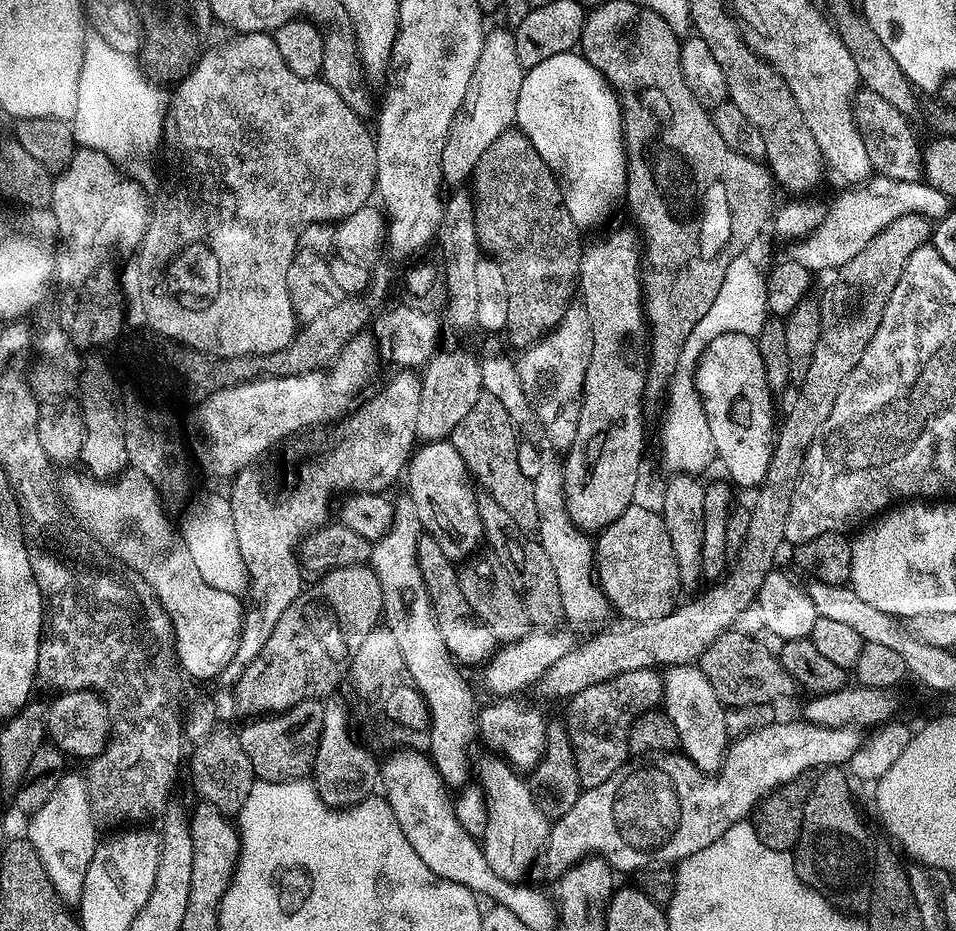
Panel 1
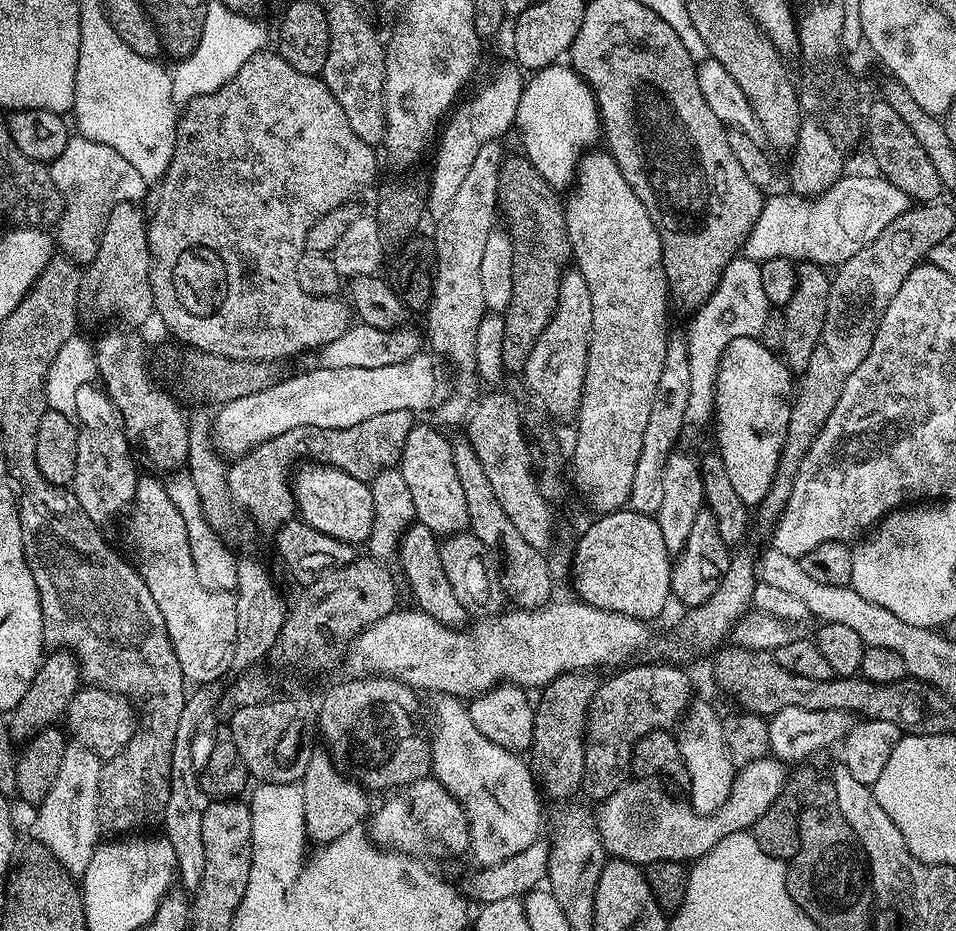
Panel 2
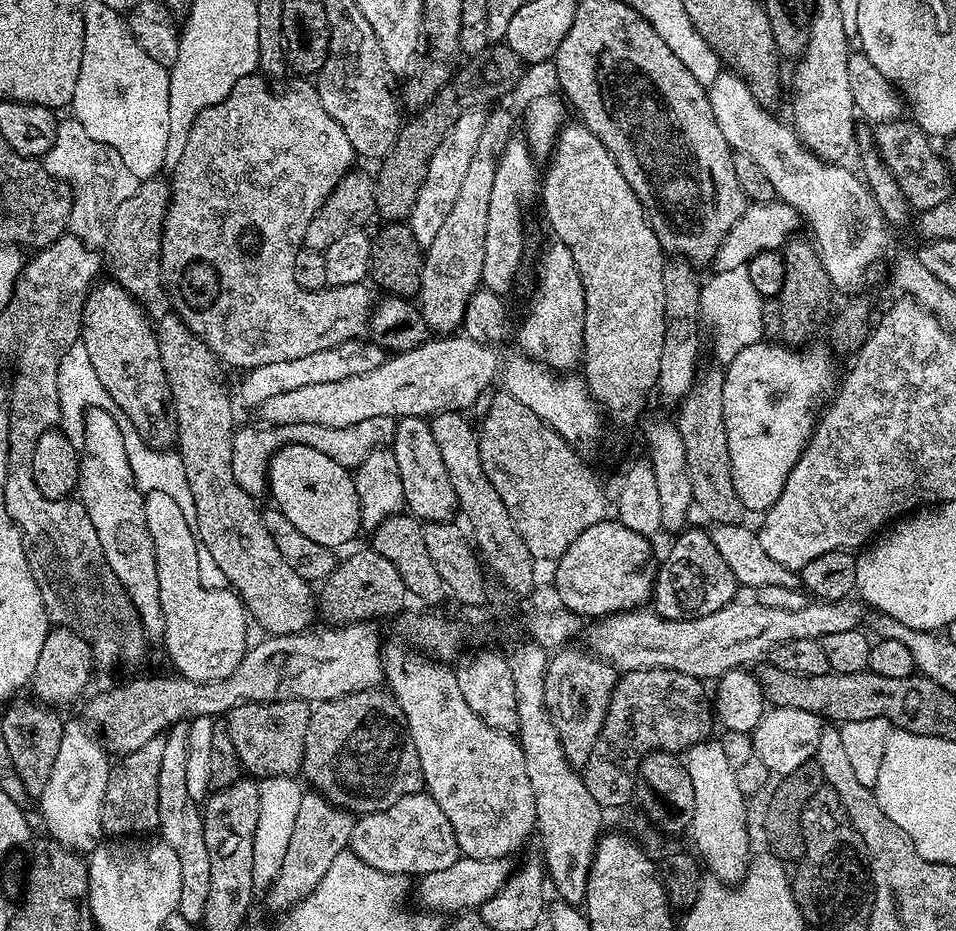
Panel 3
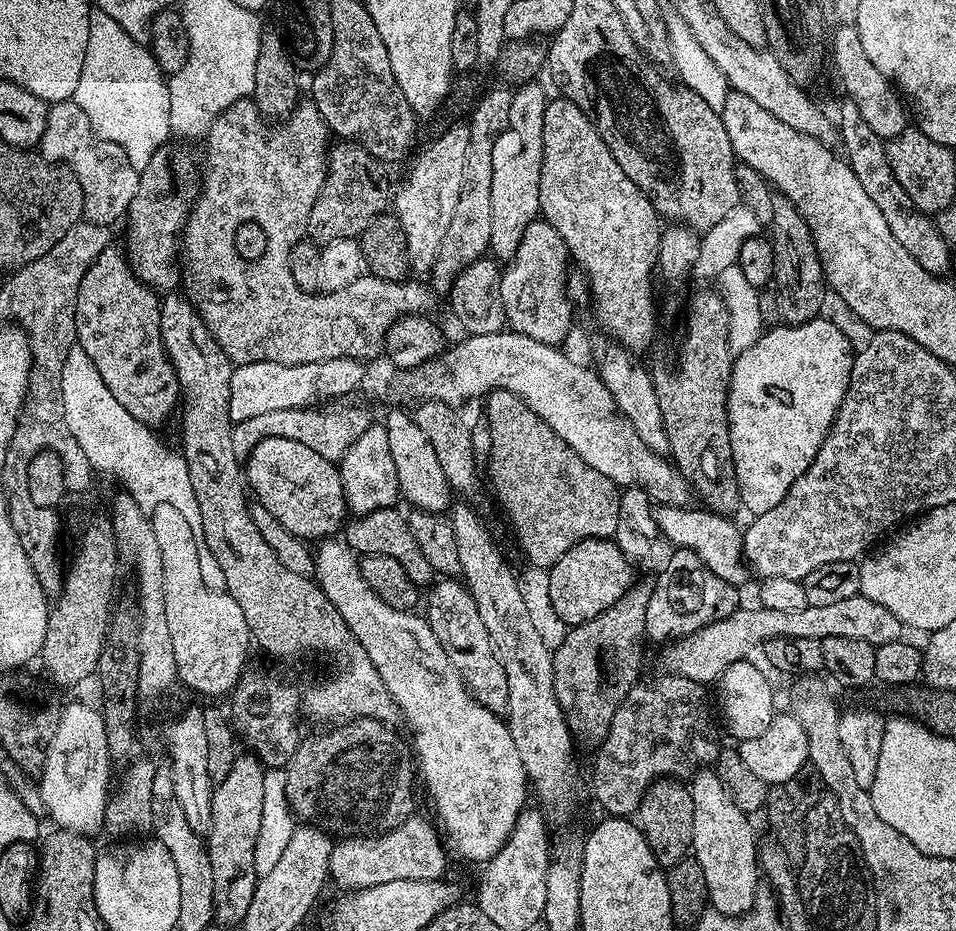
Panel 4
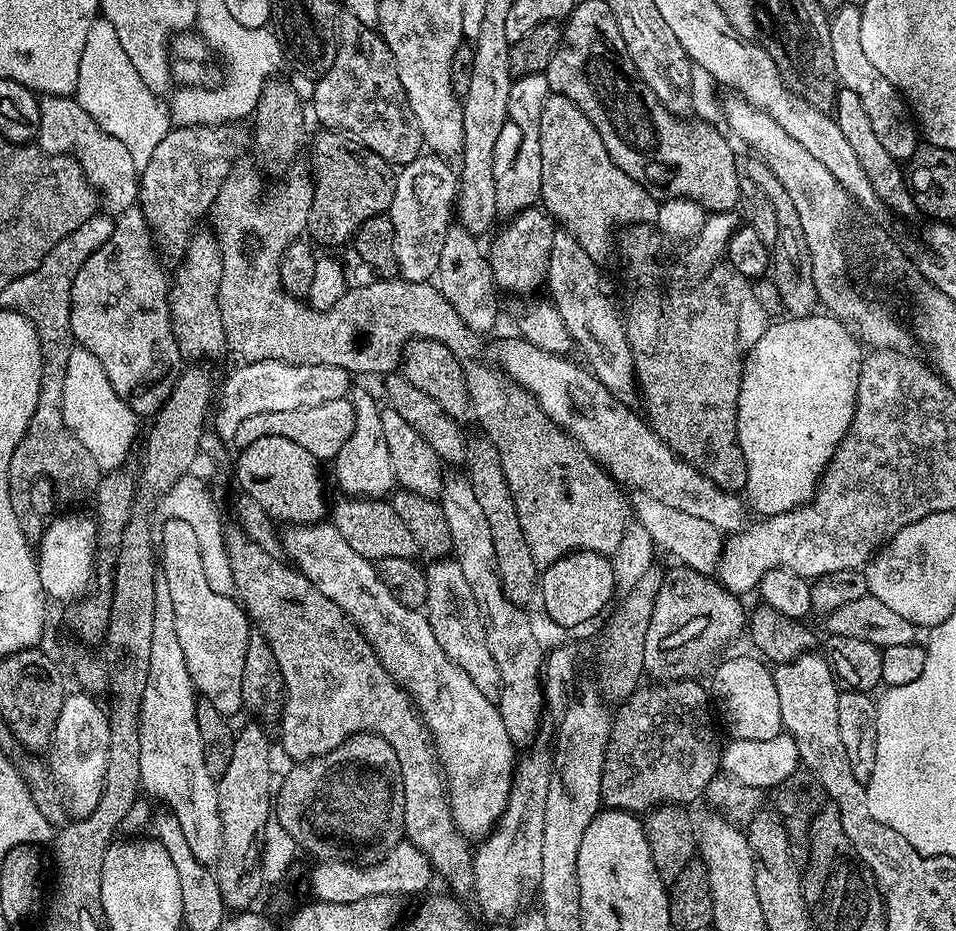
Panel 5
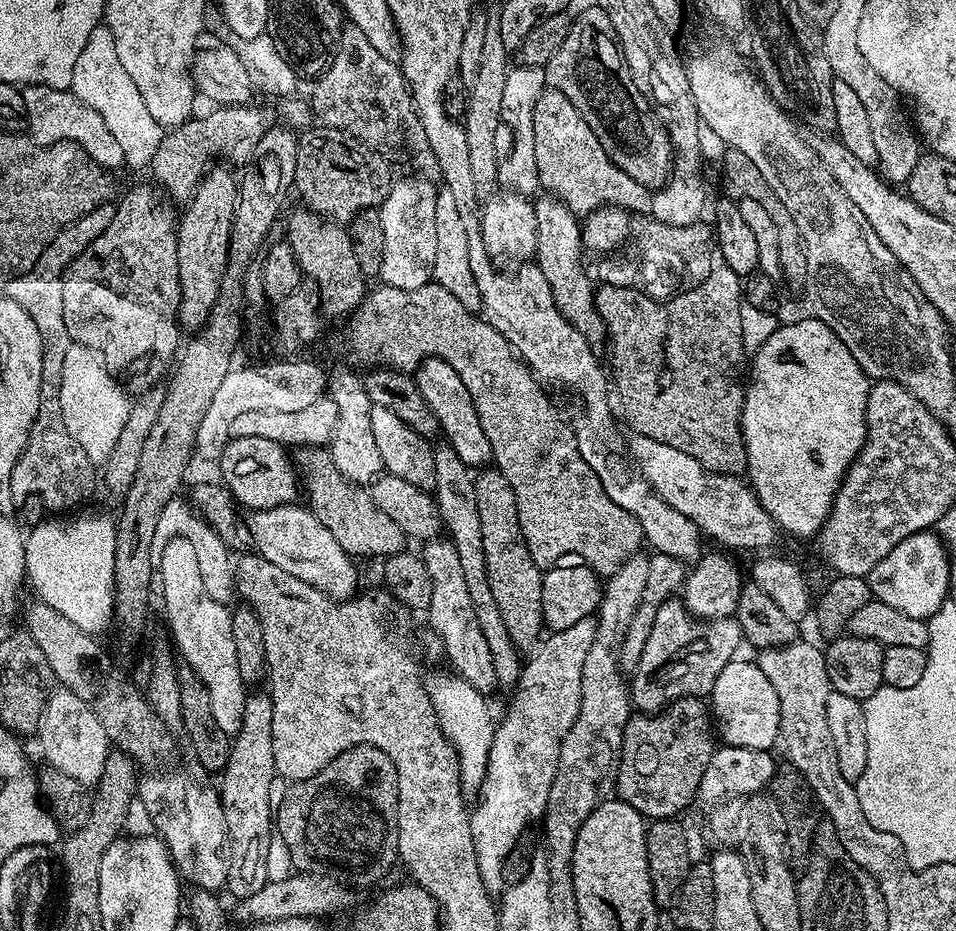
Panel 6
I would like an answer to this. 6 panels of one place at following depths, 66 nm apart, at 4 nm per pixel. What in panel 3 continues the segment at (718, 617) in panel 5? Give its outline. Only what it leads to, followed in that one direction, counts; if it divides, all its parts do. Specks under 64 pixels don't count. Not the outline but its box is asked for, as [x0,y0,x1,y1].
[654,527,738,620]

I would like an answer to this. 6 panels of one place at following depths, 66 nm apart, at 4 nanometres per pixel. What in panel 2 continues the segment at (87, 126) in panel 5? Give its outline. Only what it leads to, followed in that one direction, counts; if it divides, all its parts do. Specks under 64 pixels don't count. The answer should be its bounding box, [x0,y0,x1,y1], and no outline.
[47,134,150,234]

